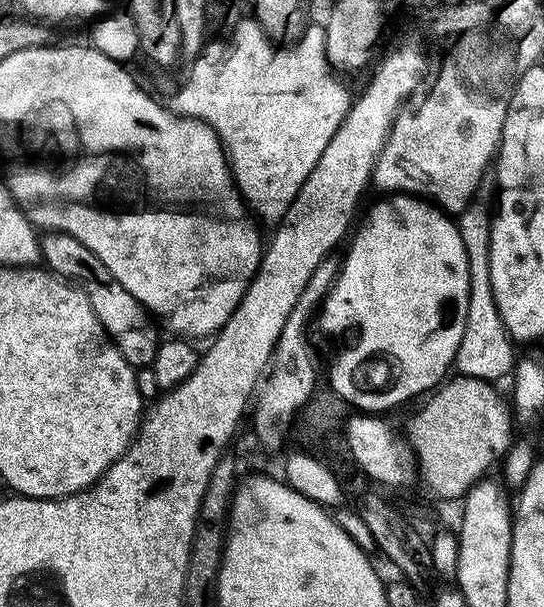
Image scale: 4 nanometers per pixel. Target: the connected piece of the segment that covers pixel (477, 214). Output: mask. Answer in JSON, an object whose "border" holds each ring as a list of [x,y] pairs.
{"border":[[[472,202],[470,208],[461,216],[461,221],[464,223],[458,224],[470,265],[470,299],[469,309],[466,311],[465,332],[461,337],[461,344],[458,345],[453,367],[460,376],[498,381],[497,379],[502,375],[507,377],[512,374],[515,354],[513,355],[512,340],[497,313],[496,303],[493,301],[492,285],[489,281],[488,233],[491,211],[489,207],[486,208],[479,202]]]}

